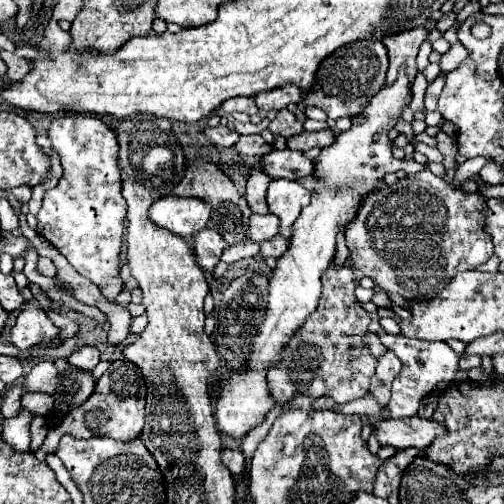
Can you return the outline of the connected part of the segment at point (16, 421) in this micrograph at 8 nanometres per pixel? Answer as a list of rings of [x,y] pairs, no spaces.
[[[24,408],[18,410],[16,416],[4,418],[2,424],[2,438],[8,440],[12,446],[16,446],[20,452],[30,450],[30,422],[34,418],[34,412],[28,412]]]

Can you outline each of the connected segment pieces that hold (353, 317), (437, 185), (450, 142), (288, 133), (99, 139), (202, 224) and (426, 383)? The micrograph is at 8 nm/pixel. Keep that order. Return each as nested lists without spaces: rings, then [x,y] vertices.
[[[332,264],[330,270],[324,272],[322,284],[318,310],[312,312],[306,324],[294,334],[280,366],[268,372],[270,390],[278,404],[292,400],[294,394],[308,394],[312,398],[326,394],[338,404],[346,404],[368,392],[374,356],[368,354],[368,348],[360,346],[360,340],[368,334],[370,316],[356,304],[356,270],[348,264]]]
[[[422,170],[418,174],[410,174],[402,180],[398,180],[392,186],[384,186],[380,190],[376,190],[374,194],[370,194],[364,200],[364,208],[360,208],[360,214],[354,218],[352,226],[348,226],[346,230],[346,246],[350,250],[350,264],[360,270],[364,276],[372,278],[378,286],[382,286],[388,294],[398,294],[404,300],[408,300],[408,296],[436,296],[460,270],[472,270],[478,264],[484,264],[490,256],[492,256],[492,238],[488,238],[486,230],[484,230],[484,198],[476,192],[464,192],[464,190],[454,190],[450,184],[446,184],[442,178],[434,176],[430,170]]]
[[[438,132],[436,136],[438,140],[438,148],[444,152],[444,166],[452,166],[454,164],[454,154],[456,154],[456,140],[452,136],[446,136],[444,132]]]
[[[284,108],[284,110],[280,110],[278,116],[268,124],[268,130],[270,130],[274,136],[282,136],[282,138],[290,140],[290,138],[296,136],[296,134],[302,134],[302,132],[304,132],[304,126],[302,126],[302,122],[300,122],[288,108]]]
[[[94,116],[54,118],[48,136],[58,152],[64,174],[56,188],[46,190],[42,208],[36,214],[36,232],[46,238],[82,276],[92,280],[108,302],[114,302],[124,288],[120,276],[120,250],[126,220],[120,170],[116,166],[118,142],[114,132]]]
[[[166,196],[152,204],[148,216],[162,228],[178,236],[192,236],[194,232],[206,228],[210,220],[210,204],[202,202],[200,198],[180,198],[180,196]]]
[[[380,330],[378,332],[378,338],[380,342],[392,350],[400,360],[402,360],[402,370],[400,374],[396,376],[394,380],[394,386],[392,386],[392,398],[387,404],[387,410],[389,417],[394,419],[410,418],[416,416],[418,412],[418,406],[420,406],[420,400],[432,392],[434,384],[446,380],[446,382],[452,382],[454,376],[456,376],[456,370],[458,370],[458,356],[444,344],[444,342],[424,342],[424,340],[412,340],[412,338],[406,338],[406,336],[394,336],[394,334],[388,334],[386,330]]]

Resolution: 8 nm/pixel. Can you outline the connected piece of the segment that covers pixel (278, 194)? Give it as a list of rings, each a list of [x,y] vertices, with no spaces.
[[[272,180],[266,192],[268,212],[280,218],[280,236],[292,236],[292,224],[300,216],[300,210],[310,202],[310,190],[306,190],[300,182],[288,180]]]

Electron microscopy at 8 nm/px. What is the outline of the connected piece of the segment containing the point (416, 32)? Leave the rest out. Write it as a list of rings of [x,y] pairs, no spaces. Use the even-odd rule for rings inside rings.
[[[420,26],[420,28],[400,32],[400,34],[390,34],[382,40],[382,44],[388,50],[388,58],[390,58],[386,82],[392,82],[392,78],[396,78],[400,66],[408,68],[408,78],[416,76],[416,72],[418,72],[416,54],[418,54],[420,44],[426,40],[426,36],[428,36],[428,30],[424,26]]]

